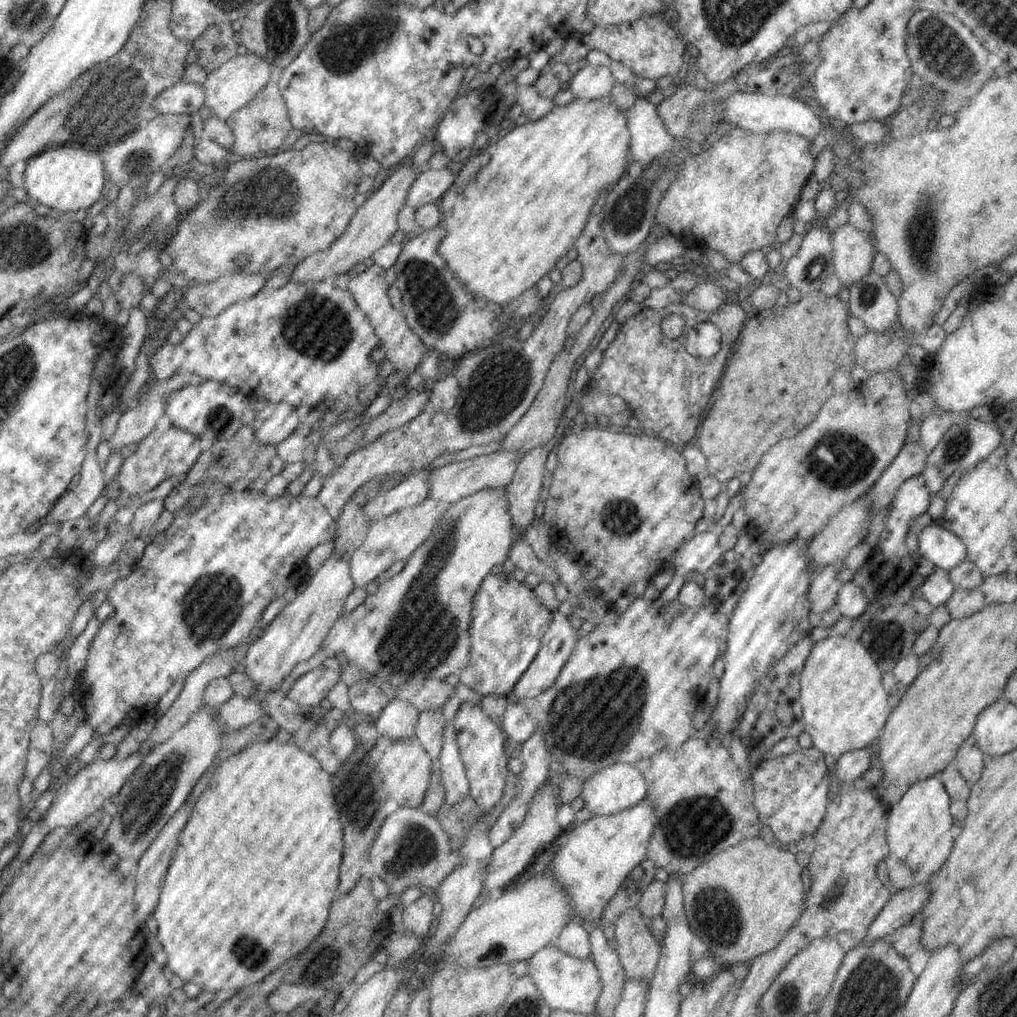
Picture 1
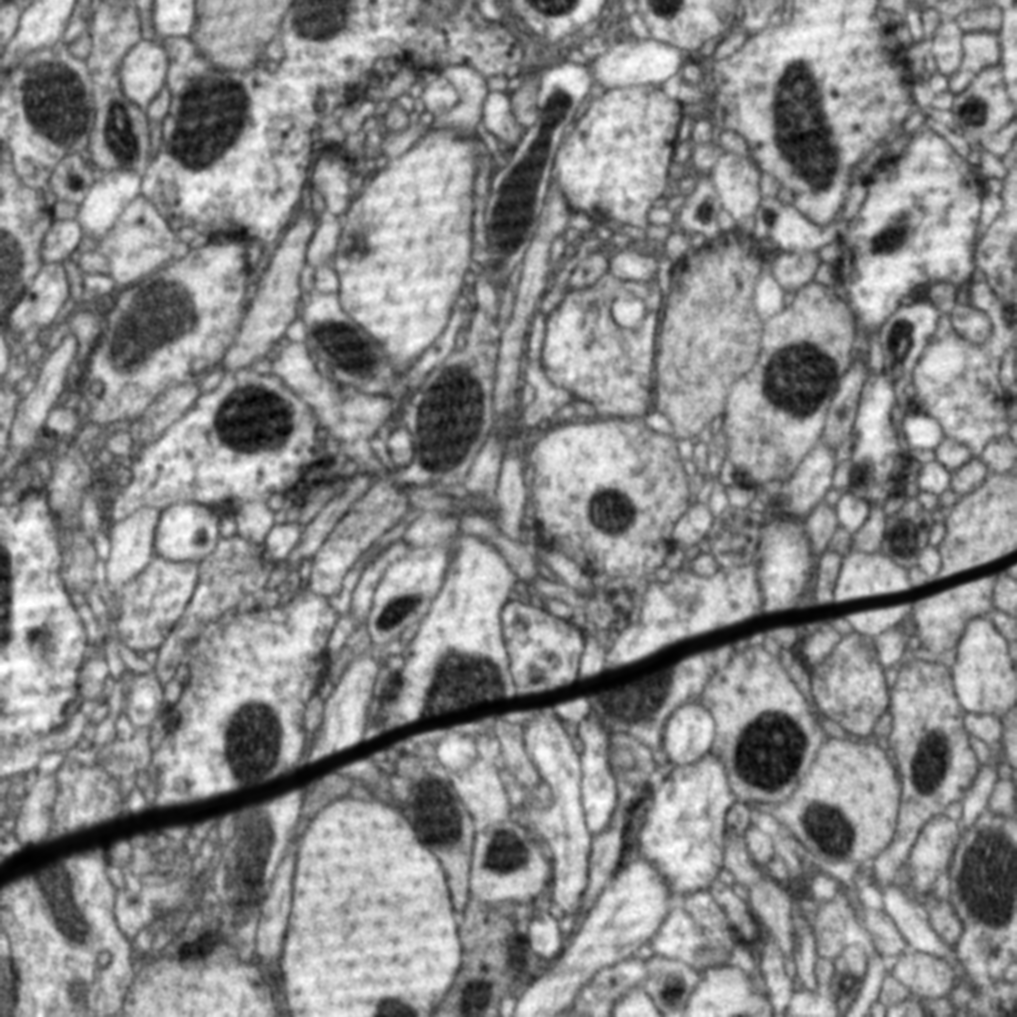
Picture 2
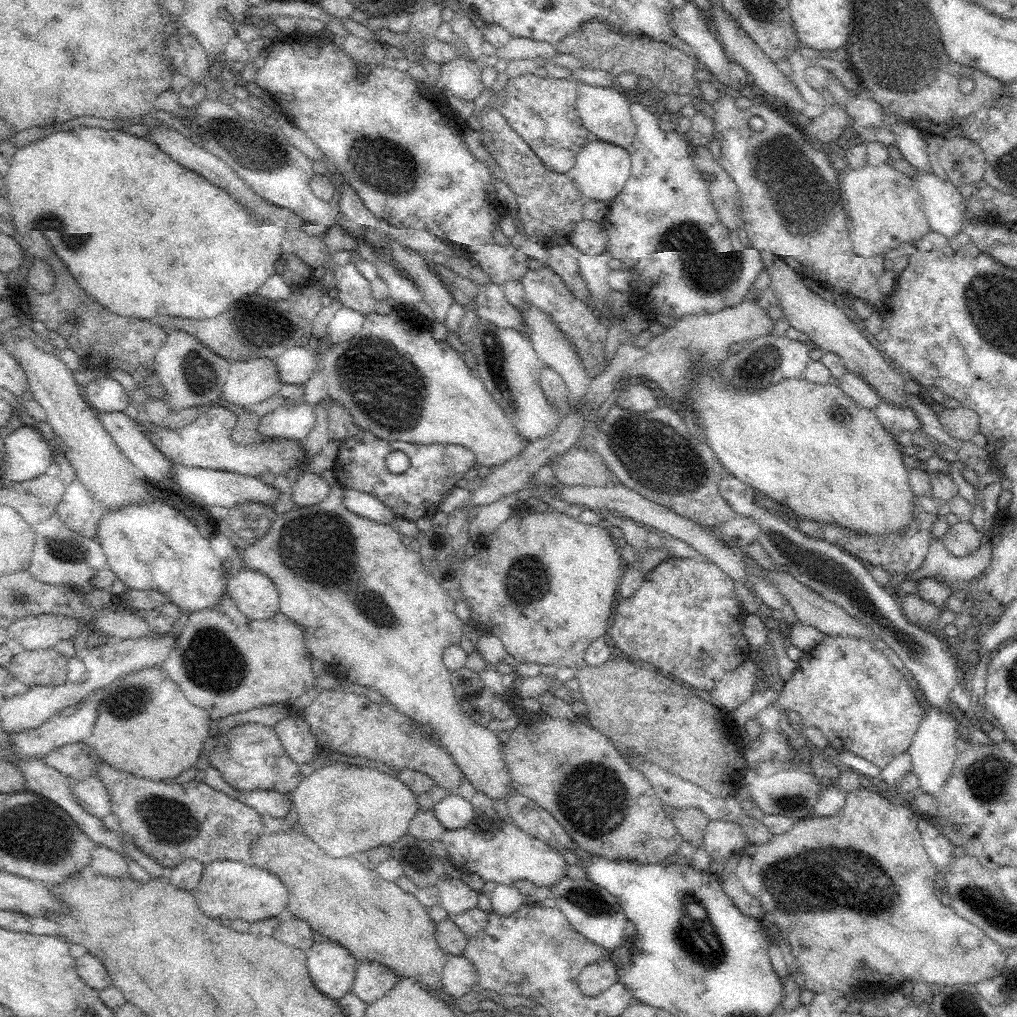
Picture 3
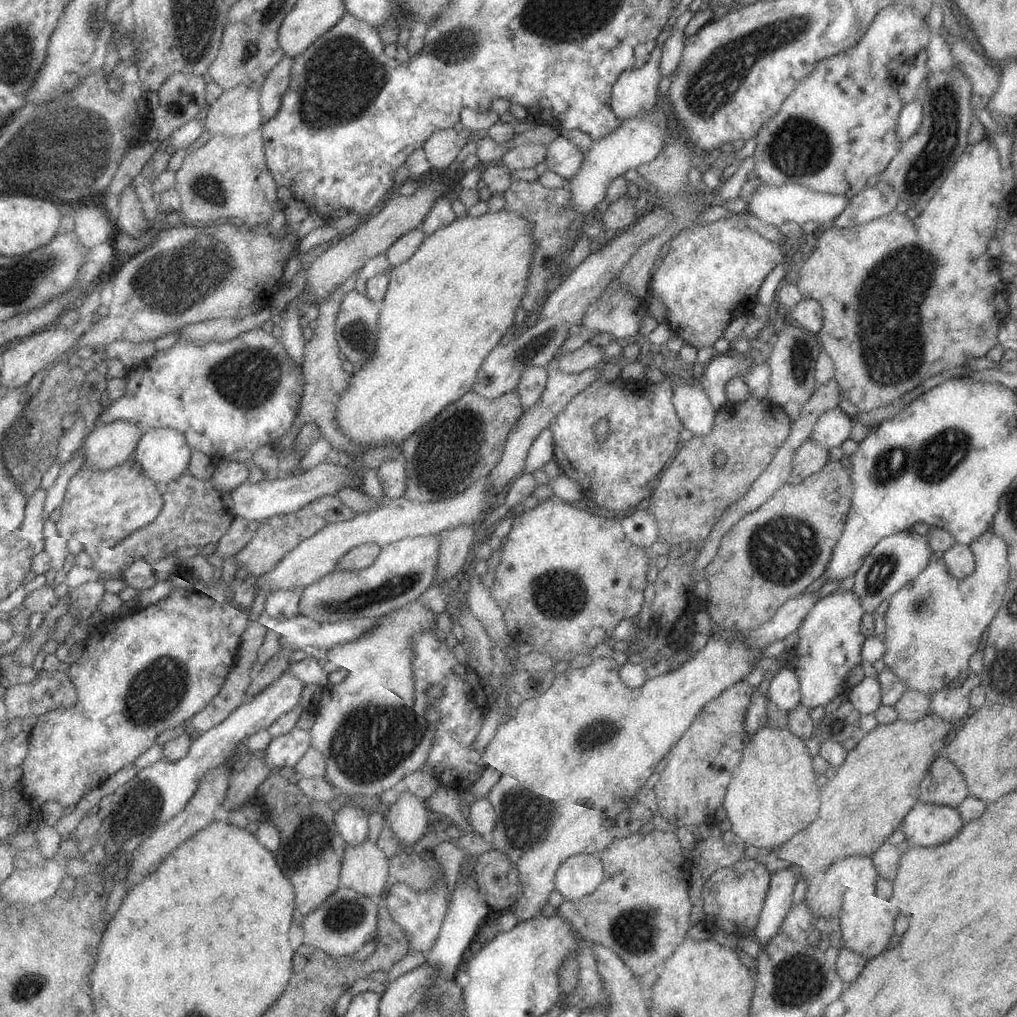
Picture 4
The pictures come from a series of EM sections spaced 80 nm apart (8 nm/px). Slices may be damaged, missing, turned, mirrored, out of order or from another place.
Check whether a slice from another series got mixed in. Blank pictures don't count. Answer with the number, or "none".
none

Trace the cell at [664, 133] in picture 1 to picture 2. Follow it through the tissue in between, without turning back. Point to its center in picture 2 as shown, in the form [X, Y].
[498, 116]

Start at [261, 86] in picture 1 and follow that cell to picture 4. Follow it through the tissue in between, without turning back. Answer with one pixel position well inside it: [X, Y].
[238, 111]

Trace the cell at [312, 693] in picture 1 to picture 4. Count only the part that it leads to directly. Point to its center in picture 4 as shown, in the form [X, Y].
[288, 751]

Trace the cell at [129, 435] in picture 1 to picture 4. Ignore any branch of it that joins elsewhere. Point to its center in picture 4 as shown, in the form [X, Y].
[109, 445]

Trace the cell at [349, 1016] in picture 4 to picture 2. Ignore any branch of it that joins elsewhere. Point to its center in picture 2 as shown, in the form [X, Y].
[545, 937]

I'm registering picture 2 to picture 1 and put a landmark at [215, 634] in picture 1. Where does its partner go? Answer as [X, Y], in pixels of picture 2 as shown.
[269, 762]

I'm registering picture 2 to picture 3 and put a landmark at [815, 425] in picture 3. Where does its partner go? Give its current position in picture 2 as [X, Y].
[374, 269]

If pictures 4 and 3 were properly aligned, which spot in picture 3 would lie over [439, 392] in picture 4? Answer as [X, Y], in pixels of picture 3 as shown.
[718, 440]

